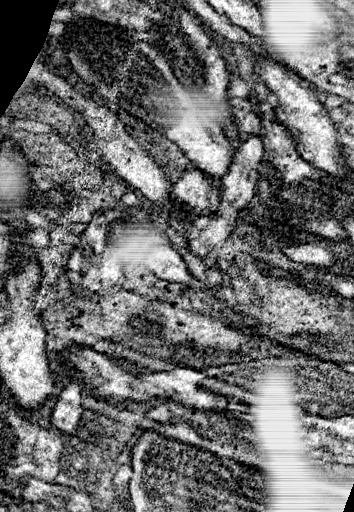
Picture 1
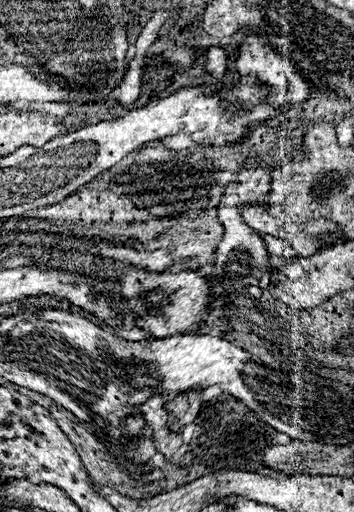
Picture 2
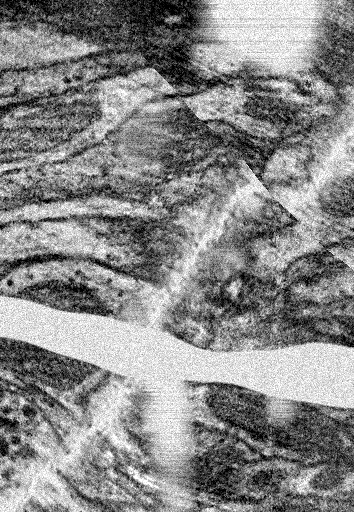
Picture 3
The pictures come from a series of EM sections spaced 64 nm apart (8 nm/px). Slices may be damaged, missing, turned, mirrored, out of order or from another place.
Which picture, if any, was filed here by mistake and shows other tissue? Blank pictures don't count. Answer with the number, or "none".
none

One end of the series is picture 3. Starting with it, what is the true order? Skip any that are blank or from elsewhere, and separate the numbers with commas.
3, 2, 1

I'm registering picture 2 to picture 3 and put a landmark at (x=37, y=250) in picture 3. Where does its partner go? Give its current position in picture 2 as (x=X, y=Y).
(x=31, y=294)

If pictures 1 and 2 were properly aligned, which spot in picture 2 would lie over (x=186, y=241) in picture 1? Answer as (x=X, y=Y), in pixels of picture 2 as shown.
(x=173, y=280)

